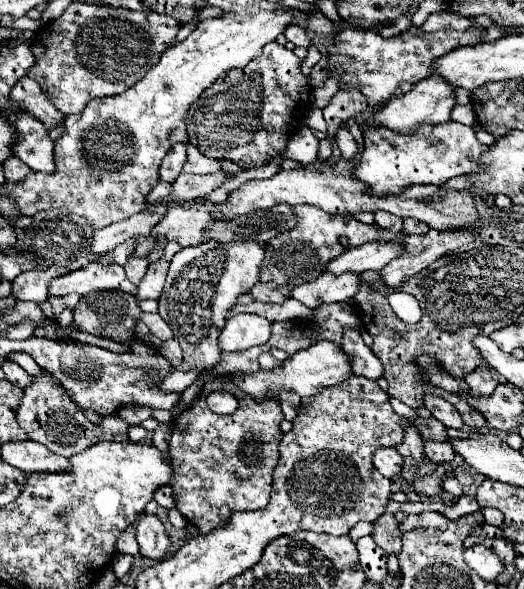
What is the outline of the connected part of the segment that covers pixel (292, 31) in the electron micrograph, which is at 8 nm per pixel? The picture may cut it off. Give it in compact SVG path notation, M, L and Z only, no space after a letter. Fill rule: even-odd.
M289 25L284 34L288 41L295 46L310 46L311 41L306 33L306 30L298 25Z

